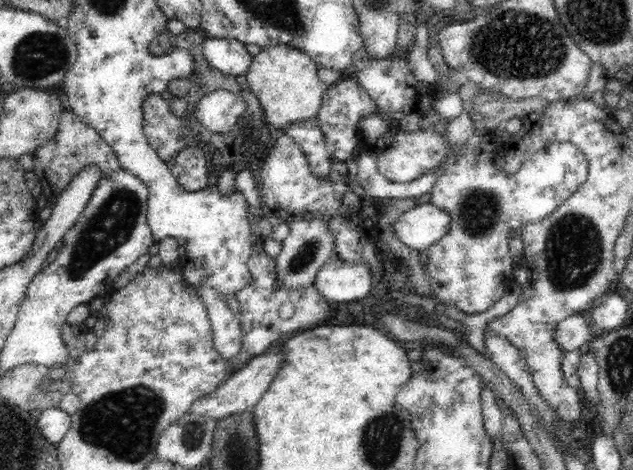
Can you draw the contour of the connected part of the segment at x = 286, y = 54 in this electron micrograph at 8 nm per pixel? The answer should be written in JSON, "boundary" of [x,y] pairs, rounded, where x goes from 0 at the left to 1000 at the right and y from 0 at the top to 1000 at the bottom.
{"boundary":[[[428,96],[414,102],[411,115],[400,121],[397,143],[389,155],[393,189],[409,211],[427,266],[442,274],[501,251],[512,215],[512,191],[517,189],[504,168],[504,145],[477,109],[457,96]]]}

